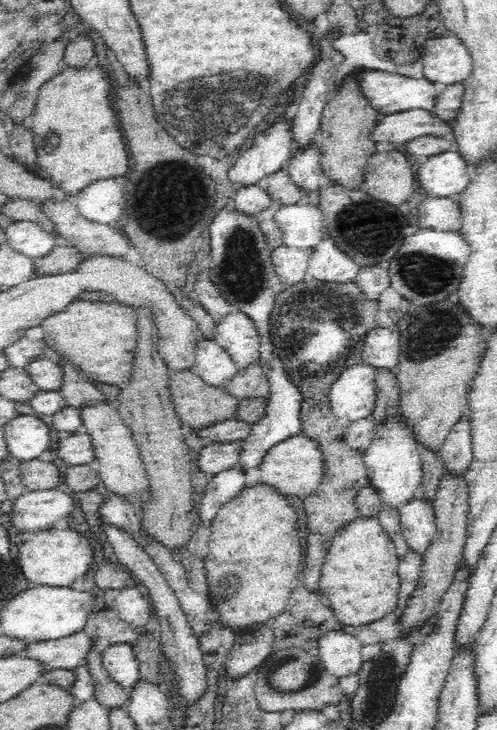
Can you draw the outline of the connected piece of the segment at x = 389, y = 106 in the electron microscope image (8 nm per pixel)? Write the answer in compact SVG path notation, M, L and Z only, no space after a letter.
M355 69L352 73L345 75L342 81L337 82L337 89L350 75L354 75L354 81L358 83L360 93L368 100L368 104L377 110L379 116L388 116L396 112L406 112L408 110L432 110L437 98L435 93L436 85L428 79L415 79L400 75L396 72L385 72L370 69Z

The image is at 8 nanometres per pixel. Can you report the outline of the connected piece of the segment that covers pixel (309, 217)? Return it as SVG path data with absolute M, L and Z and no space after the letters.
M282 205L273 217L286 246L311 251L325 237L322 211L316 205Z

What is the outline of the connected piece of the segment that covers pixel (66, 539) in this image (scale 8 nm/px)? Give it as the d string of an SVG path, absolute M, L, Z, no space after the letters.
M61 524L48 530L31 533L20 546L18 570L30 580L30 585L71 586L71 584L90 570L95 556L94 544L98 544L85 533Z

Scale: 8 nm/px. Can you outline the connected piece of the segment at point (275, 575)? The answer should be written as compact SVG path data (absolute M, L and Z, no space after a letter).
M258 481L254 486L242 488L232 500L222 504L211 522L209 553L205 554L210 592L208 602L219 612L219 623L240 634L231 646L225 662L227 676L232 680L254 670L274 651L275 634L265 626L265 622L276 618L288 606L290 593L300 585L303 536L300 536L296 514L291 498L275 486Z

